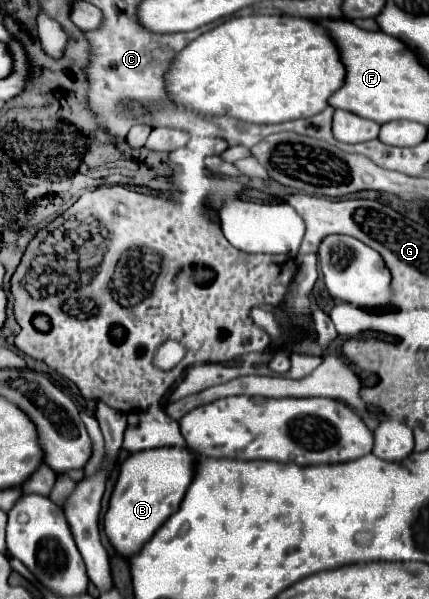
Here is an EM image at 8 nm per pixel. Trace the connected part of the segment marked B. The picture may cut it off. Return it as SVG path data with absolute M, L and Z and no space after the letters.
M188 448L142 450L142 452L136 452L136 454L130 454L120 464L118 482L114 486L108 510L104 514L104 532L110 540L110 544L114 546L114 550L122 558L132 558L134 554L138 554L138 550L152 538L152 534L162 526L162 522L178 510L178 506L180 506L180 502L186 494L186 488L192 482L192 474L194 474L194 454Z

